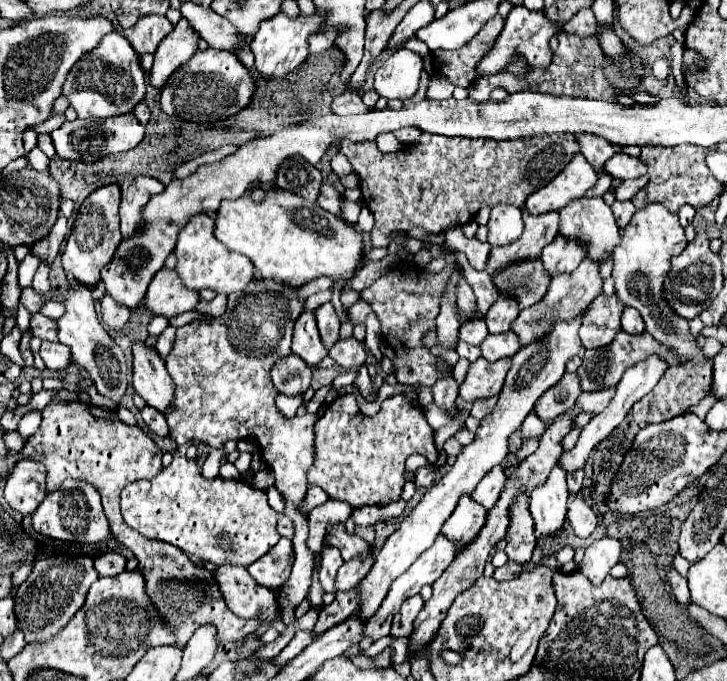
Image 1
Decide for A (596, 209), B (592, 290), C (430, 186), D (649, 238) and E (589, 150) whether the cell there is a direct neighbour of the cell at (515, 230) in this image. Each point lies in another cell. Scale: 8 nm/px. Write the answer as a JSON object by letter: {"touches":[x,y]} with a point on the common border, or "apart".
{"A":"apart","B":"apart","C":{"touches":[506,204]},"D":"apart","E":"apart"}

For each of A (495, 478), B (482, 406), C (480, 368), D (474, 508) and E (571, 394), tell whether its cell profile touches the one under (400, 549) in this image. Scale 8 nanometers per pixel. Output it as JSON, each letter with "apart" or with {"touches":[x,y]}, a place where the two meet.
{"A":{"touches":[482,478]},"B":{"touches":[491,410]},"C":{"touches":[505,377]},"D":{"touches":[452,511]},"E":{"touches":[546,391]}}

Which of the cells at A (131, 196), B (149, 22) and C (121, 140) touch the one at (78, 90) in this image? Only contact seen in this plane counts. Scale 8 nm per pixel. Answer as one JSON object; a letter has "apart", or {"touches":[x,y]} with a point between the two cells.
{"A":"apart","B":{"touches":[130,43]},"C":{"touches":[110,116]}}

